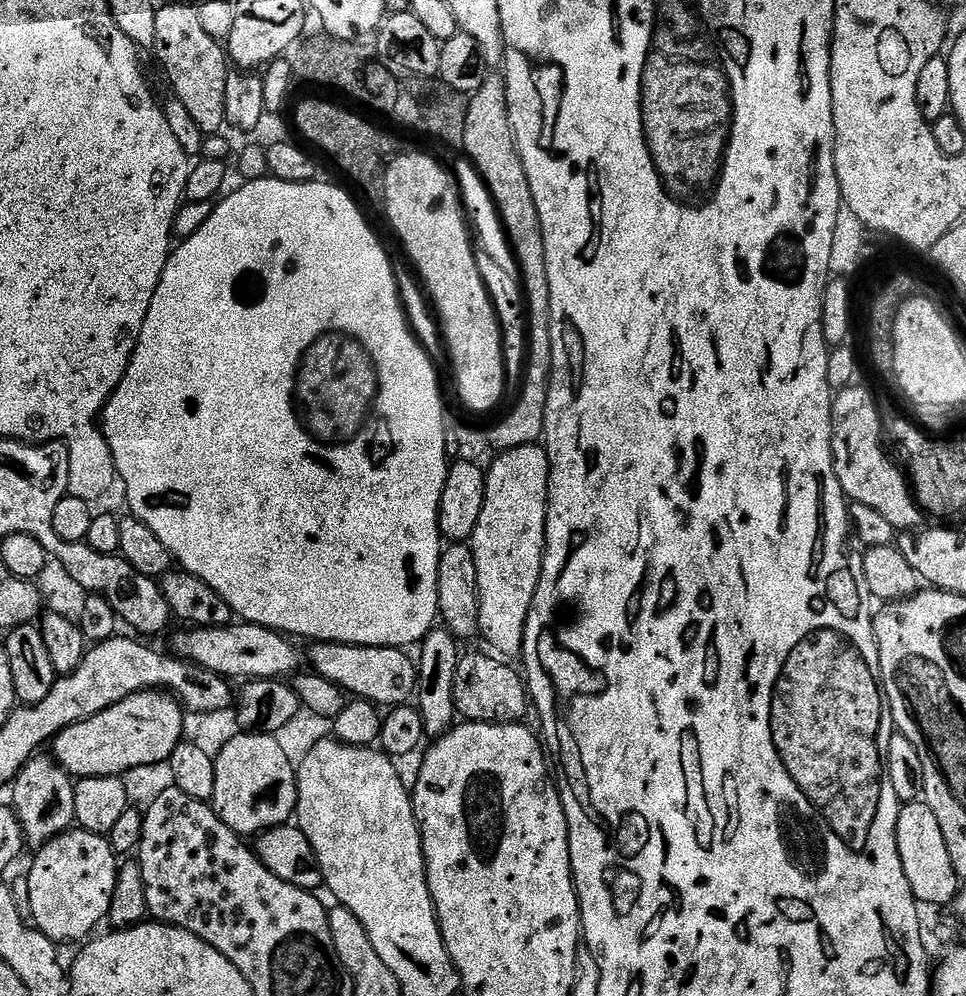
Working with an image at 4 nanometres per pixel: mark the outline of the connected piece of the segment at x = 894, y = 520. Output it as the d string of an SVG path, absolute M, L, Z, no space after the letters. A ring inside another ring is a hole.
M844 388L832 401L832 457L838 482L852 504L878 510L897 530L916 530L926 519L916 502L907 475L888 457L884 432L880 429L880 408L864 388ZM901 472L901 473L900 473ZM917 527L917 528L916 528Z

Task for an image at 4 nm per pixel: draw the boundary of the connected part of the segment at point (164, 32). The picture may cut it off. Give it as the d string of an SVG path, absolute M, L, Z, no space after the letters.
M160 4L154 18L154 53L156 60L168 75L171 95L194 118L198 130L206 134L220 134L225 131L226 118L226 78L230 71L230 61L225 45L210 38L198 19L198 7L193 4Z

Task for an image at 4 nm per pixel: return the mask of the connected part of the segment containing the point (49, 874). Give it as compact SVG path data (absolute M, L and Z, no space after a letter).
M69 830L63 832L62 835L56 836L50 841L45 848L39 849L35 853L36 856L32 860L32 869L29 870L28 876L26 875L26 903L30 906L32 915L30 917L31 923L40 929L43 936L49 936L51 940L58 946L65 946L64 944L72 944L75 940L84 942L93 935L92 932L101 923L102 925L107 921L108 911L110 910L110 898L114 898L114 882L116 881L116 869L118 867L118 857L112 851L112 845L108 842L107 836L99 836L97 832L86 832L83 830Z

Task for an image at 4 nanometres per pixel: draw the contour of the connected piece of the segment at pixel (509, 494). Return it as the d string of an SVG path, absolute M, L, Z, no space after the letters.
M539 443L509 448L497 456L486 468L486 502L470 547L478 566L479 633L493 653L512 658L508 656L523 653L526 622L542 574L550 462L547 447Z

